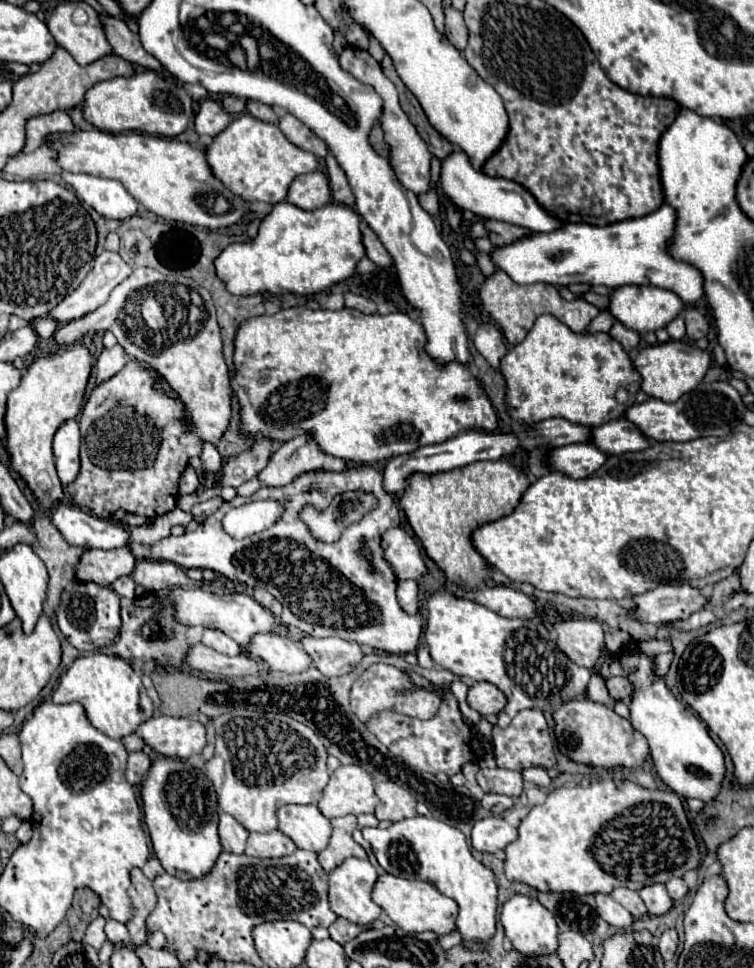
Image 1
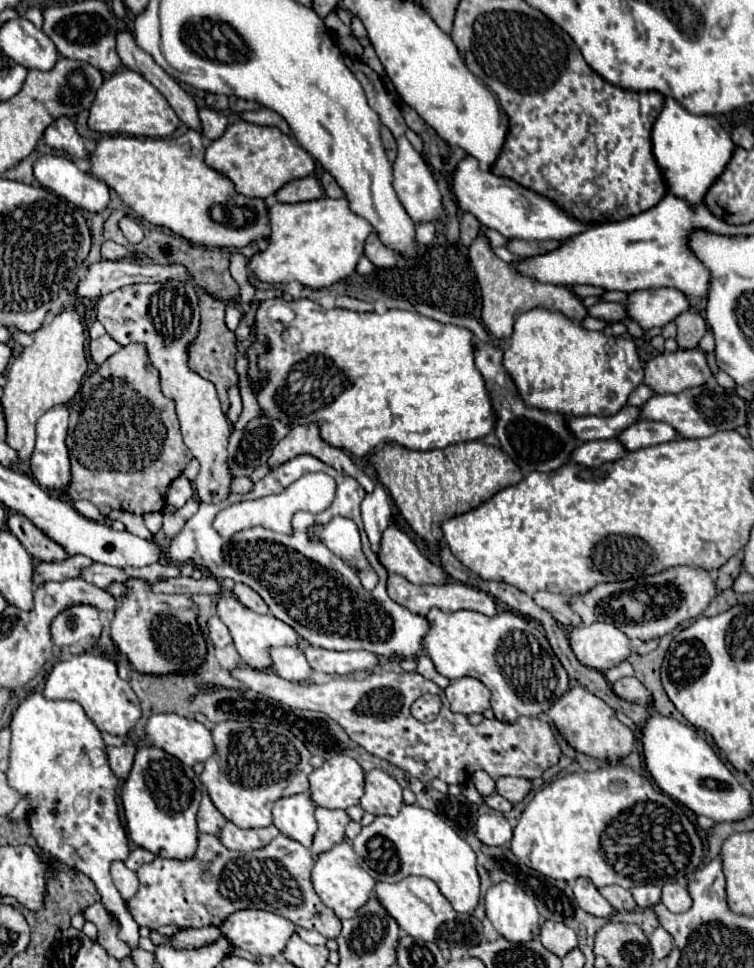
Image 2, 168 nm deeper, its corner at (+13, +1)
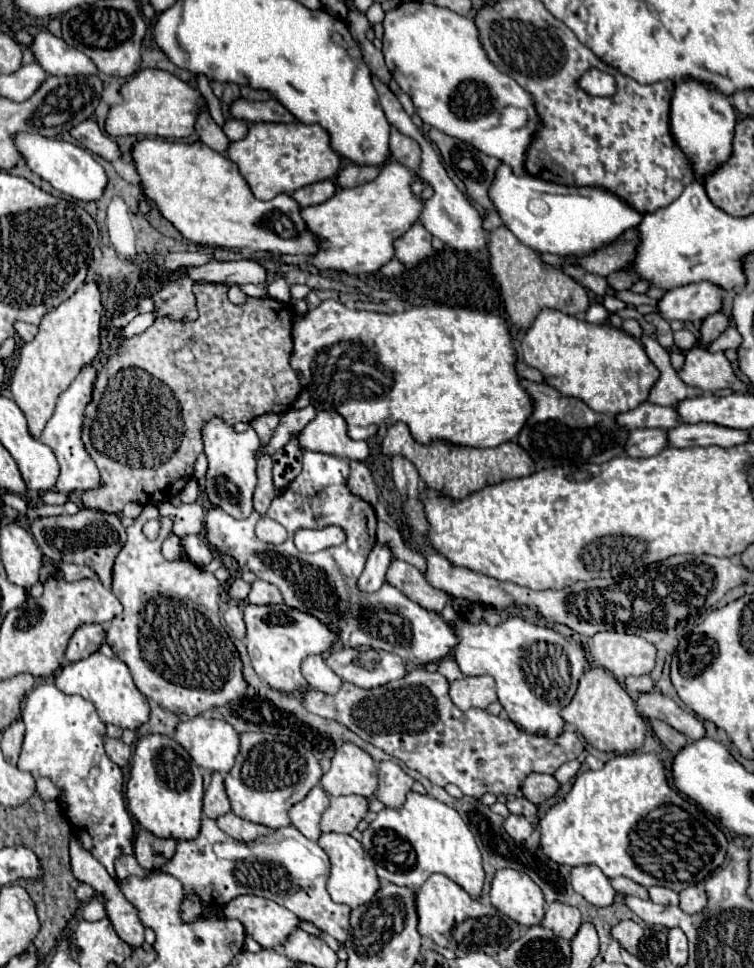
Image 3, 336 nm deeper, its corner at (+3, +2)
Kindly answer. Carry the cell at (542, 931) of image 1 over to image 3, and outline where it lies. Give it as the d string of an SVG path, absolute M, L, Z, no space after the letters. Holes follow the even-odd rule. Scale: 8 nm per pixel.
M497 870L489 896L497 910L521 926L533 926L543 920L543 892L527 874L519 870Z

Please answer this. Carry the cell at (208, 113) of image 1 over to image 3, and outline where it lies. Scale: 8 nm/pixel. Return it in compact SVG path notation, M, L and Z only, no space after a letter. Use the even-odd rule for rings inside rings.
M231 118L231 120L227 120L227 122L225 122L225 126L223 126L223 132L227 134L227 138L229 138L231 142L237 142L237 140L245 138L247 130L249 130L247 122L243 122L243 120L237 120L237 118Z

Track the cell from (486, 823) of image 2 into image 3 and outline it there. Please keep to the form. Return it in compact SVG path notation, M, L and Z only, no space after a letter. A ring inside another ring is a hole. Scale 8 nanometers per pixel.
M509 814L505 818L505 830L513 840L525 840L533 834L533 824L519 814Z

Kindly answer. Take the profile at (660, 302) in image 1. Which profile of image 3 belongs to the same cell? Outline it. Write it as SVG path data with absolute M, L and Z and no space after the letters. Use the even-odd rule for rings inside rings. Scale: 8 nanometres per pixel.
M693 282L669 290L659 300L659 314L667 320L705 320L723 308L723 288L713 282Z

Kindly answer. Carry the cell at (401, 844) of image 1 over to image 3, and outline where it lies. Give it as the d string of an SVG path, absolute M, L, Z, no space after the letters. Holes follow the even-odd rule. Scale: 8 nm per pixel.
M411 790L401 808L383 808L363 832L361 844L375 860L377 876L381 880L419 888L431 874L445 874L471 898L479 898L481 894L485 872L481 866L481 850L471 830L451 806L429 794L417 794Z

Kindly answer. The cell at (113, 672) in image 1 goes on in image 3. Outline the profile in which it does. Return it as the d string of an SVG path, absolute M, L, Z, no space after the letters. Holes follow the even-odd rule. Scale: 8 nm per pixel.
M101 652L91 654L85 660L67 664L55 678L55 684L65 694L79 694L93 702L99 718L105 724L115 724L119 728L137 730L149 720L149 700L137 690L129 666L119 658L107 658Z

